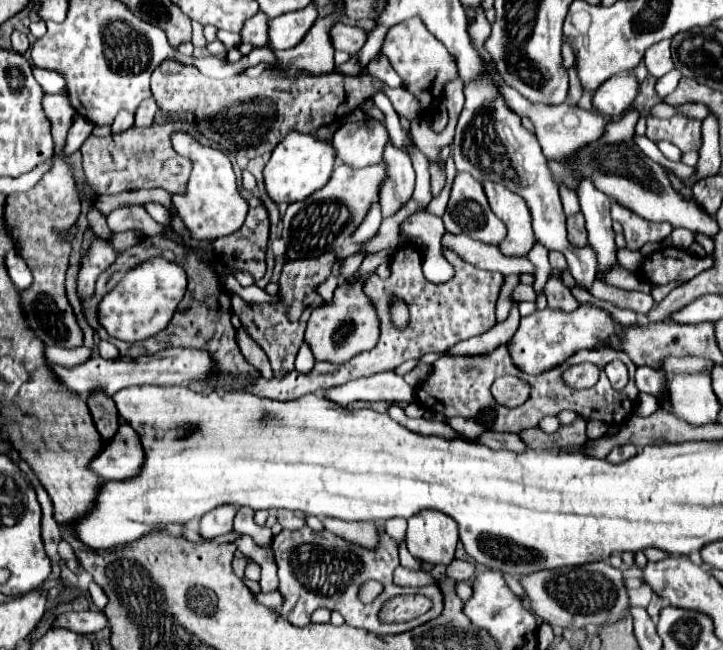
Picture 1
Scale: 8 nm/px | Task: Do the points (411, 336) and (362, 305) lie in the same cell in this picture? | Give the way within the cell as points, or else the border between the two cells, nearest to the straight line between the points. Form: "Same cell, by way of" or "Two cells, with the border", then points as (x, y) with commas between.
Two cells, with the border (348, 361), (361, 352), (372, 350), (377, 345), (380, 336), (380, 318), (378, 317), (376, 304), (364, 291), (365, 284), (373, 273)

